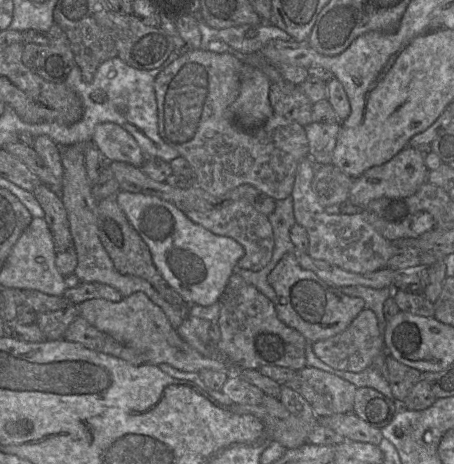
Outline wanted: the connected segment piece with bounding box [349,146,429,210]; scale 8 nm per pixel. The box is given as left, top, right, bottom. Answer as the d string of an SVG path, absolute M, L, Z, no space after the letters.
M407 146L388 162L370 168L361 176L355 178L349 193L349 201L362 210L375 199L383 197L402 199L409 197L427 182L428 173L429 169L426 167L420 152Z

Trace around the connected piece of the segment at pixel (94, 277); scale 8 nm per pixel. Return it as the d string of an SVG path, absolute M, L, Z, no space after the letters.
M78 144L61 147L61 161L63 177L61 199L67 210L70 231L73 238L73 248L77 254L77 266L73 274L74 281L81 283L96 282L106 284L125 298L136 292L144 293L154 304L162 309L171 326L177 330L188 316L189 307L176 307L167 302L157 290L146 280L138 276L121 274L114 266L109 254L105 250L98 235L97 228L97 202L92 194L92 183L84 161L84 149Z

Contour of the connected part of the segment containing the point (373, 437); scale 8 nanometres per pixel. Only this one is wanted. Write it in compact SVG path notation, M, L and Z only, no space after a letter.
M353 412L334 414L324 418L325 421L322 426L330 427L345 440L370 443L378 446L383 439L380 429L367 424Z

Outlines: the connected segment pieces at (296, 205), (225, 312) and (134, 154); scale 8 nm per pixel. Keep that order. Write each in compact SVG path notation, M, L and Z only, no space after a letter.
M312 157L303 159L298 165L291 197L296 223L308 234L307 254L316 260L326 261L353 273L369 273L386 268L391 256L396 252L394 244L377 232L361 213L353 215L328 214L312 189L316 172Z
M237 272L230 276L218 302L220 312L216 324L220 328L221 338L215 346L229 364L238 369L252 370L280 366L298 371L306 366L307 339L284 324L277 316L274 302Z
M116 123L98 124L92 142L108 162L120 161L141 167L146 159L135 138Z

